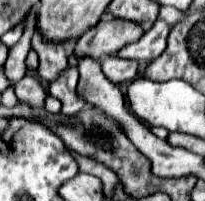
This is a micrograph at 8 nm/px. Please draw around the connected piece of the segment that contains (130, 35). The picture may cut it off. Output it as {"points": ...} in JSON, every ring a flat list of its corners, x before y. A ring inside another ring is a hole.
{"points":[[109,20,99,22,95,28,89,28,75,44,75,54,91,56,99,60,101,56,111,56,119,52,125,44,139,40,143,36,143,28,129,20]]}

